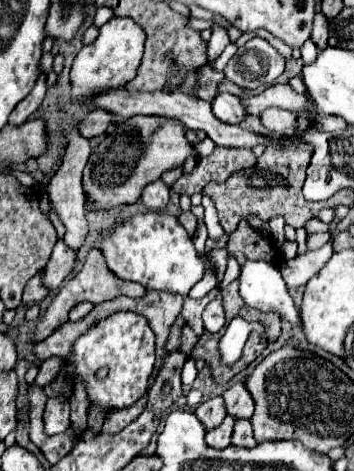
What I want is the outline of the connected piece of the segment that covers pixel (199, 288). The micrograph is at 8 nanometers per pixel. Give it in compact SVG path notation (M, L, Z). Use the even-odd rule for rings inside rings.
M201 254L201 258L205 260L205 264L207 264L207 272L205 272L205 278L201 280L201 282L197 282L193 288L191 288L191 292L189 292L189 298L193 298L193 300L199 300L199 298L203 298L205 294L209 294L213 288L215 288L215 272L211 270L211 266L209 266L209 260L205 258L205 254Z

